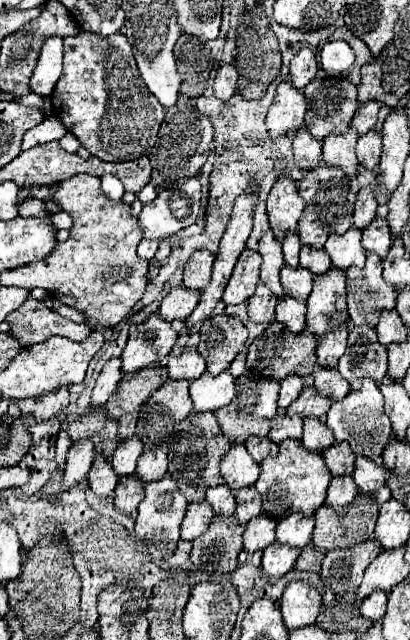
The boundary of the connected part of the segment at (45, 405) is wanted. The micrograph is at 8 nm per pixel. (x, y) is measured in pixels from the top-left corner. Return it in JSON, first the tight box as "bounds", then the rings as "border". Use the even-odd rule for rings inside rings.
{"bounds":[18,388,70,420],"border":[[[60,388],[60,392],[52,392],[50,396],[40,396],[38,400],[20,400],[18,408],[24,416],[34,420],[50,420],[56,418],[70,402],[68,388]]]}

